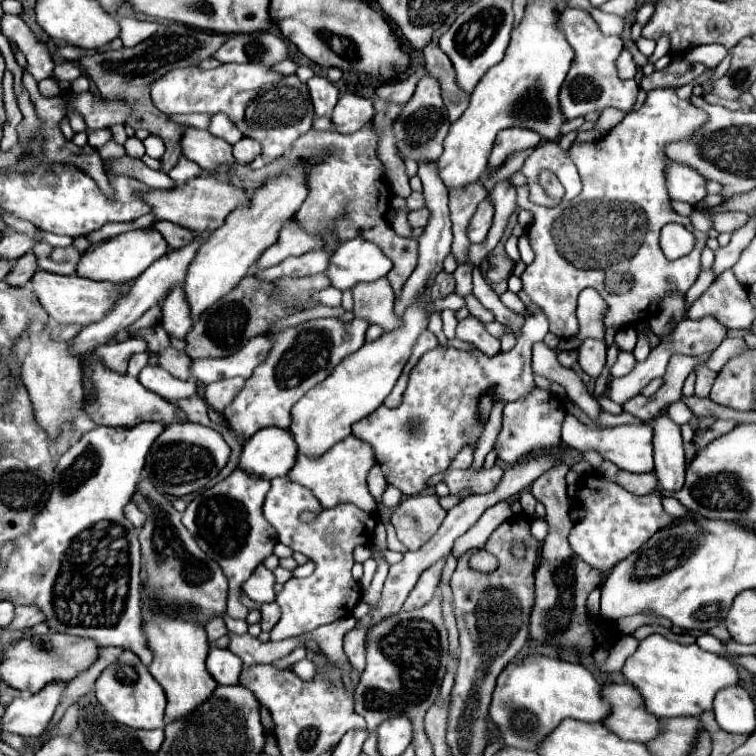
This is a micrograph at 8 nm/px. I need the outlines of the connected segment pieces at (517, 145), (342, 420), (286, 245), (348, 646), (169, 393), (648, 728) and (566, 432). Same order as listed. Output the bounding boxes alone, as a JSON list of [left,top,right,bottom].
[[490,128,542,170],[290,270,456,456],[252,220,324,272],[344,626,366,670],[138,366,198,400],[604,686,662,742],[562,414,654,474]]

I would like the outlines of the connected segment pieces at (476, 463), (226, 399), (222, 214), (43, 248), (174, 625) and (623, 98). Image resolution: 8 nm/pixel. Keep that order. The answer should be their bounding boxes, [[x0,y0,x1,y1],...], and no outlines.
[[471,401,505,470],[204,382,230,412],[142,174,250,234],[30,242,80,274],[142,600,218,722],[558,8,636,118]]

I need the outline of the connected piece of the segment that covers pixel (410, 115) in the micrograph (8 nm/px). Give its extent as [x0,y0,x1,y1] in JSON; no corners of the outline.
[392,76,450,164]

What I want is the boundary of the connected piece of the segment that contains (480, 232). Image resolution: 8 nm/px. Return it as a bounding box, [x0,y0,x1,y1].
[468,200,494,244]

